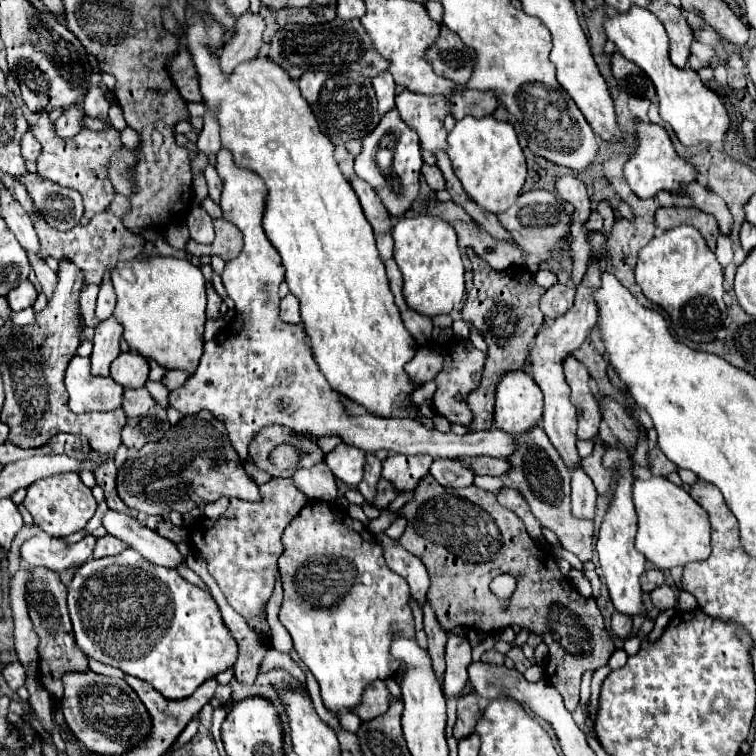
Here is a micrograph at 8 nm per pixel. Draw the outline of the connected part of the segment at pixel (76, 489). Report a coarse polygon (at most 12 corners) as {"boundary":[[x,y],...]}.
{"boundary":[[77,473],[29,485],[25,507],[43,531],[81,531],[97,501]]}

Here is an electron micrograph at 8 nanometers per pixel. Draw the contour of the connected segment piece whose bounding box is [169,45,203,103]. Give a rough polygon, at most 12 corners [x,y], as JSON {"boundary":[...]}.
{"boundary":[[181,45],[169,71],[185,101],[203,101],[191,53]]}

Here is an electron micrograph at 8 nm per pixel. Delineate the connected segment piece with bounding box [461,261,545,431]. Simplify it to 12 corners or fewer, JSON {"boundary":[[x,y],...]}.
{"boundary":[[473,263],[463,319],[489,345],[471,429],[493,425],[495,389],[529,361],[545,293],[525,267]]}

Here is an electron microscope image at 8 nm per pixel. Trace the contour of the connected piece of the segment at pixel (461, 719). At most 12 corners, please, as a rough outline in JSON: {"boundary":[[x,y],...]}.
{"boundary":[[475,695],[457,705],[453,737],[463,739],[475,731],[479,705]]}

